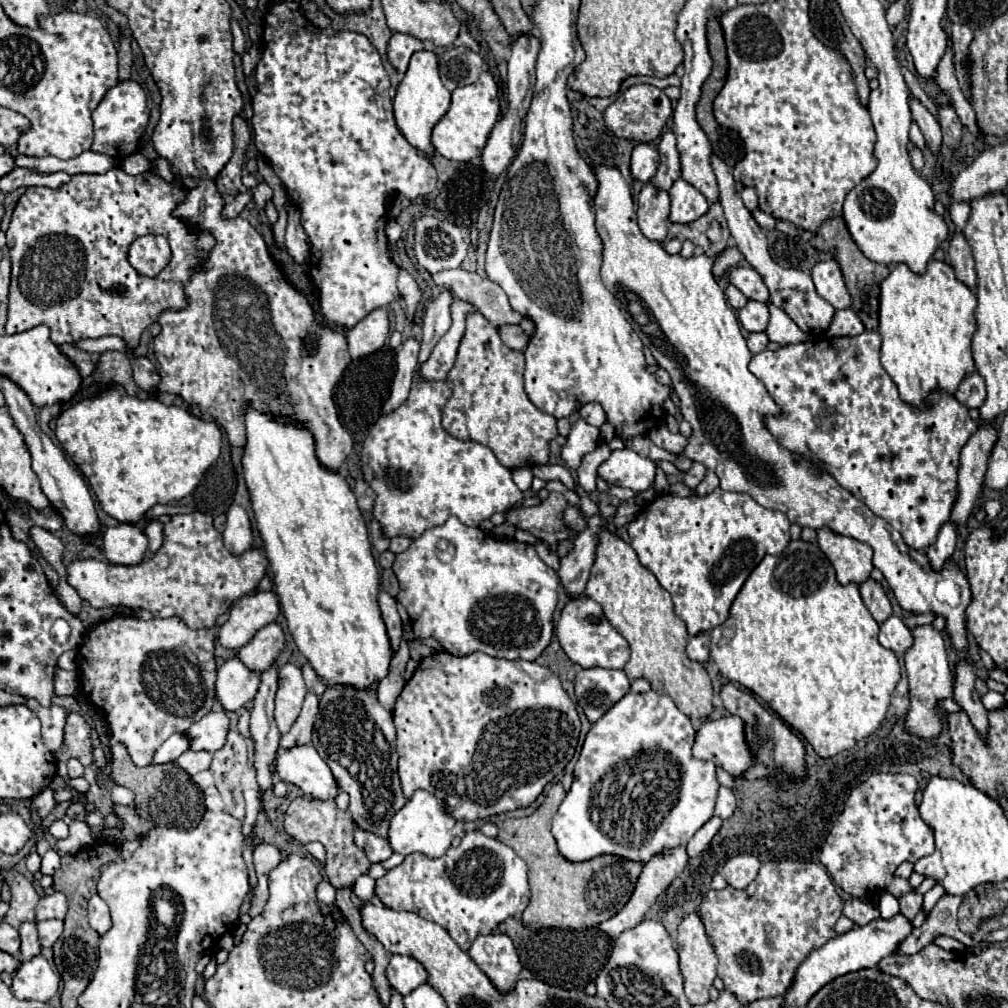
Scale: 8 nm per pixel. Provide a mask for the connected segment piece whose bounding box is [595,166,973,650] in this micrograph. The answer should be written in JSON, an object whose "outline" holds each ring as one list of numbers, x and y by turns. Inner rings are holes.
{"outline":[[599,166,595,170,599,180,599,190,595,196,595,214,597,214,597,232,603,240,603,264,601,264,601,278,609,292,615,294,623,316,629,320,641,342,651,350,657,364,669,372,671,386,679,398,679,410,683,418,691,424,691,436,683,450,683,454,695,462,701,462,705,468,713,470,719,480,721,488,731,492,745,492,753,496,761,506,771,510,781,510,789,516,791,522,809,528,829,528,835,534,855,538,865,542,873,548,873,566,883,572,889,588,893,590,899,606,903,610,915,614,937,614,945,618,945,632,951,640,955,650,967,650,967,606,971,604,971,586,967,576,961,568,947,560,941,570,935,570,921,550,909,548,903,538,879,516,875,516,861,500,857,500,851,492,847,492,825,468,821,462,813,462,807,456,787,450,779,444,779,440,767,430,765,418,767,416,781,416,781,408,769,396,765,384,749,372,751,350,745,344,741,324,727,302,723,290,719,288,717,280,713,278,713,264,717,256,691,256,681,258,679,254,671,256,663,250,661,244,647,240,639,226,633,208,633,198,627,182,623,180,617,168],[943,582,943,594,937,594,937,584]]}

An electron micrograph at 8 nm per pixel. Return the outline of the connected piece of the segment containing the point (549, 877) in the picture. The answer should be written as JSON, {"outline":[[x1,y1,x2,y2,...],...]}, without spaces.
{"outline":[[557,782,547,790,543,804,531,816,507,818,499,826,497,838,513,848,529,866,531,900,523,912,523,924,529,928,589,928,613,918,629,902,643,868,643,862,633,862,613,854,603,854,585,862,563,858,551,834,551,820,563,802,563,794,565,788]]}

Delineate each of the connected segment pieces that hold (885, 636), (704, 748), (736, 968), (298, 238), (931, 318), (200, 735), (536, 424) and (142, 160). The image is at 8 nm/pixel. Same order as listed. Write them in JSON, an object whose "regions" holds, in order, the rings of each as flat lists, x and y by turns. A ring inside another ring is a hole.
{"regions":[[[891,616,889,620,885,620,881,624,881,632,879,632,879,642,893,650,897,656,905,654,911,646,913,646,913,634,911,630,905,626,903,618]],[[739,716,705,722,697,730,693,756,699,760,711,760,733,778,739,778,757,764,745,740,745,722]],[[765,862,757,878,743,890,727,886,725,890,709,890,701,902,701,918,713,940,719,966,717,976,725,982,725,990,733,992,741,1004,751,1004,767,996,783,996,793,982,793,972,805,956,837,936,833,924,841,916,841,898,823,866,813,862]],[[295,204,289,206,289,220,287,220,287,234,285,234,285,246,287,252,295,258,297,264,305,264,309,258,309,238,305,236,305,230,301,228,301,214]],[[931,260,923,276,913,274,905,264,897,264,891,274,881,284,881,304,879,304,879,334,883,338,881,346,881,366,891,376,899,388,899,396,915,410,929,410,929,394,941,390,953,396,959,384,975,372,975,362,971,356,971,340,977,330,975,320,977,296,965,284,955,278,949,264]],[[211,710,185,734,189,736,193,750,205,750,213,754,225,746,229,734,229,716,225,710]],[[471,314,455,366,447,376,453,394,443,408,443,428,451,436,489,446,497,460,511,470,549,464,549,442,557,436,555,418,539,410,523,390,523,364,523,352,505,346,485,316]],[[136,152,124,159,122,169,127,174,137,176,150,169,150,162,140,152]]]}

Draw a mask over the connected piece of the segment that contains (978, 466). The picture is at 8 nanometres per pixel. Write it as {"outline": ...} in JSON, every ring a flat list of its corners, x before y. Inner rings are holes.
{"outline":[[979,424,977,432,967,440,961,450,959,466,959,496,953,506,951,520,961,526,969,518,973,506,979,500,983,488,983,476,987,468,987,458,997,440,997,432,991,424]]}

